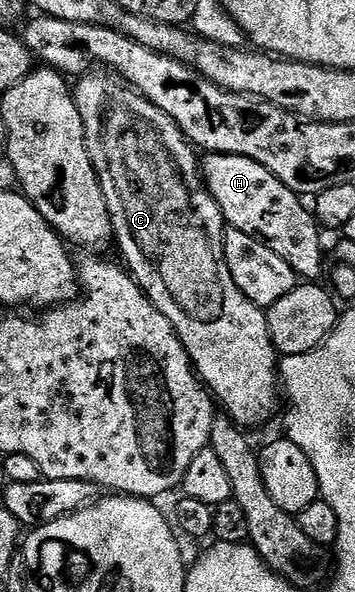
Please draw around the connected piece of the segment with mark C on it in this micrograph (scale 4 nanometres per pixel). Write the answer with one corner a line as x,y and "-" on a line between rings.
90,72
81,75
75,82
75,97
79,116
83,116
83,132
87,140
87,152
91,156
91,164
95,164
95,172
99,176
99,184
103,188
103,196
107,196
107,208
111,212
111,224
113,225
113,237
115,246
121,249
124,265
127,267
133,279
138,282
149,299
171,320
183,348
189,353
190,360
193,361
193,369
198,378
205,383
211,391
214,399
218,403
225,405
224,413
232,418
238,426
250,428
249,426
261,426
264,422
269,422
273,418
273,413
277,410
277,394
279,398
279,355
273,346
273,341
269,335
269,320
266,311
262,307
256,306
231,280
231,268
227,268
225,259
225,232
227,223
219,204
211,196
211,192
206,188
199,173
199,154
191,145
185,133
167,116
167,112
160,110
155,104
151,104
134,86
119,74
112,72

